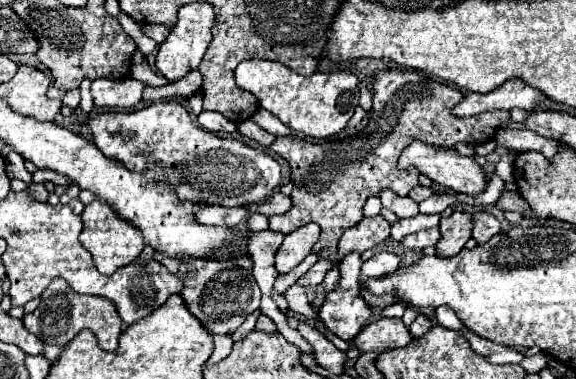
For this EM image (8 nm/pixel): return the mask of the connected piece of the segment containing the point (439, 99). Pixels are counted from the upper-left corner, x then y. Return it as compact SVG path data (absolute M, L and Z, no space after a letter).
M377 71L373 81L371 117L365 131L361 131L357 139L345 137L309 143L307 139L293 135L277 137L271 149L285 157L291 165L295 189L291 193L293 207L279 217L271 217L269 229L291 233L301 225L317 223L321 227L321 237L313 251L323 251L321 257L335 259L339 237L363 219L363 205L367 197L379 197L383 189L391 189L403 197L419 185L419 173L413 173L413 169L397 169L401 151L413 139L439 147L455 147L457 143L481 145L491 141L495 133L511 121L509 111L485 111L477 117L455 117L451 107L455 107L463 97L465 95L455 87L437 81L423 81L423 75L417 71Z

